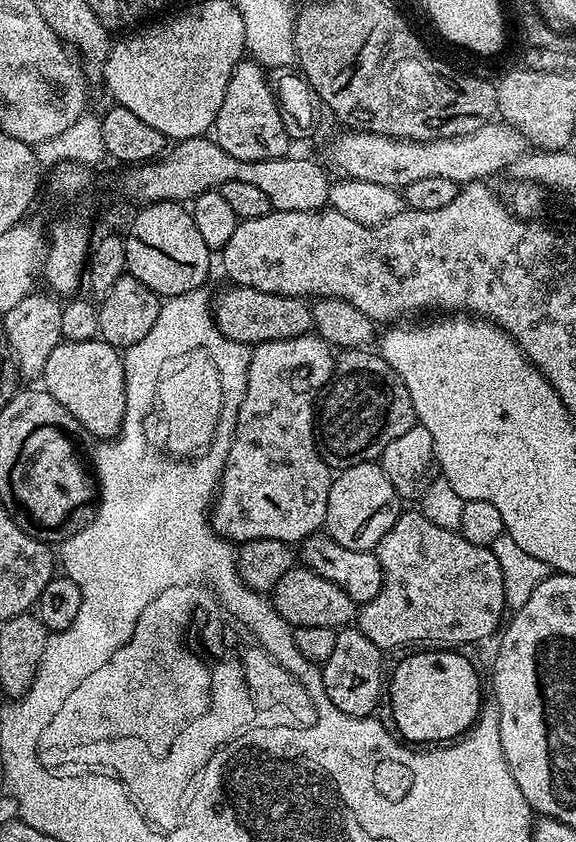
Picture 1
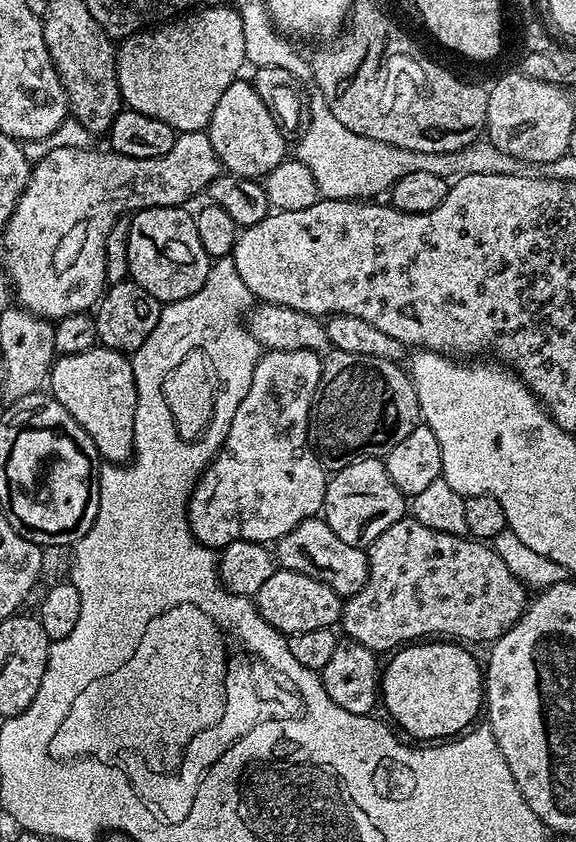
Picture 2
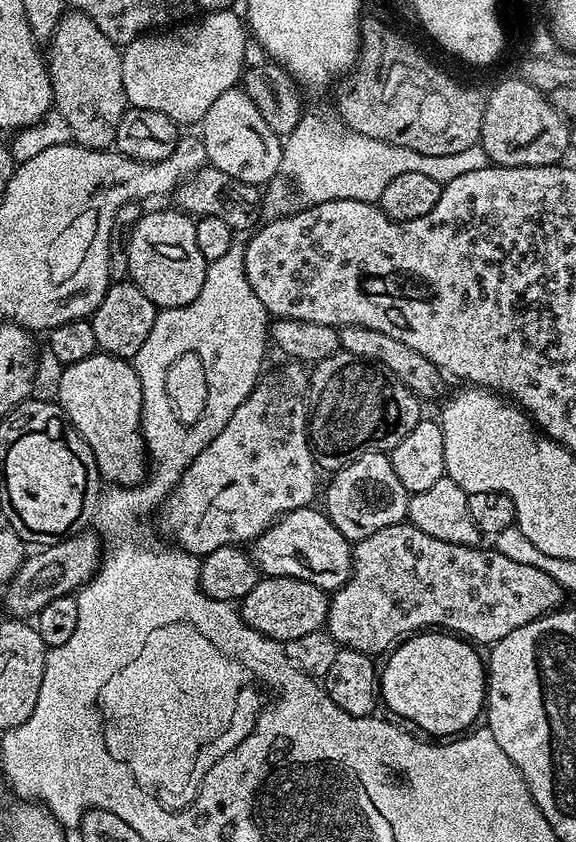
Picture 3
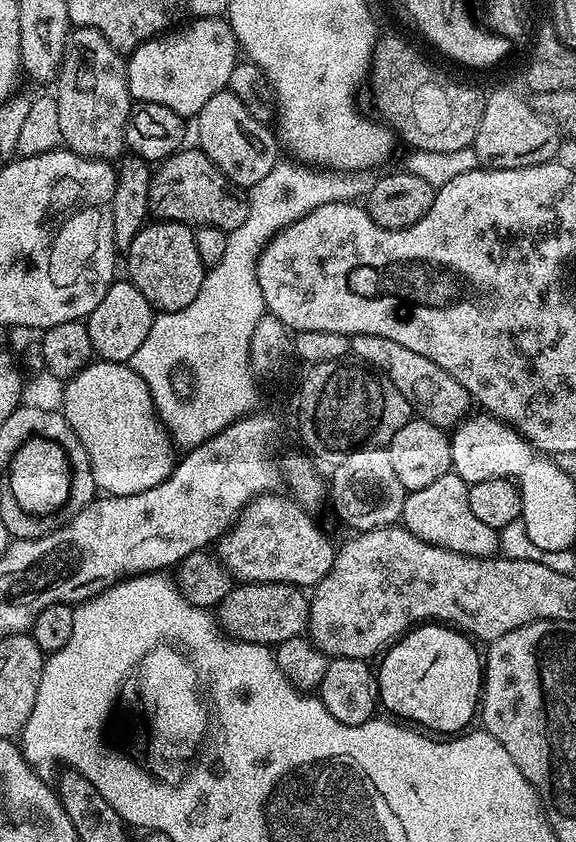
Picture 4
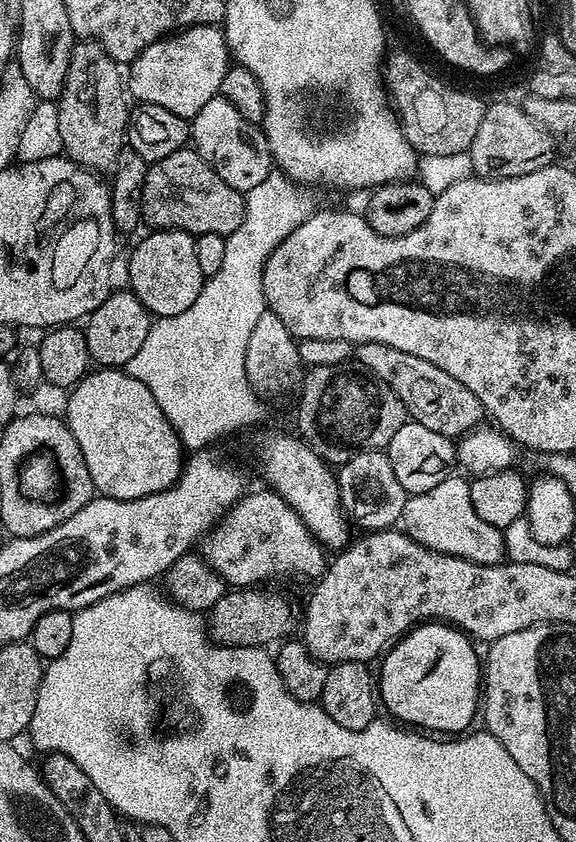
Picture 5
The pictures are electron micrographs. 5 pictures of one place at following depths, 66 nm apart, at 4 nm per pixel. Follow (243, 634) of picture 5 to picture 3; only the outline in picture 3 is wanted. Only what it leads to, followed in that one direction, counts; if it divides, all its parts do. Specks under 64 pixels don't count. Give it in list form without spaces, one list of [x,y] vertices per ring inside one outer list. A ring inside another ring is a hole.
[[[264,576],[246,594],[242,601],[242,615],[246,626],[258,630],[272,640],[285,641],[302,638],[302,634],[314,634],[328,623],[328,602],[330,596],[323,588],[298,578],[285,576]]]

